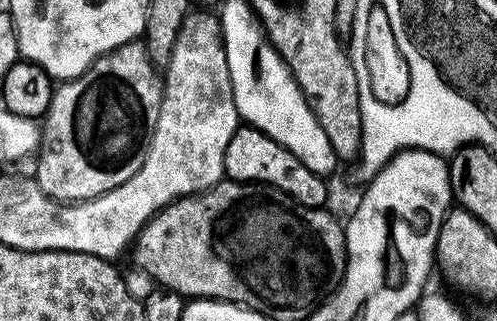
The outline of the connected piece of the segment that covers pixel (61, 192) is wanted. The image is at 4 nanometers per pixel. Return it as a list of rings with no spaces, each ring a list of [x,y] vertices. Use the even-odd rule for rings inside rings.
[[[132,41],[121,45],[115,51],[103,55],[85,73],[75,79],[60,82],[51,96],[51,107],[45,116],[45,128],[39,164],[35,167],[35,184],[60,205],[84,203],[86,199],[96,199],[129,181],[145,165],[153,133],[157,129],[157,117],[161,113],[163,100],[161,71],[149,57],[147,44]]]

